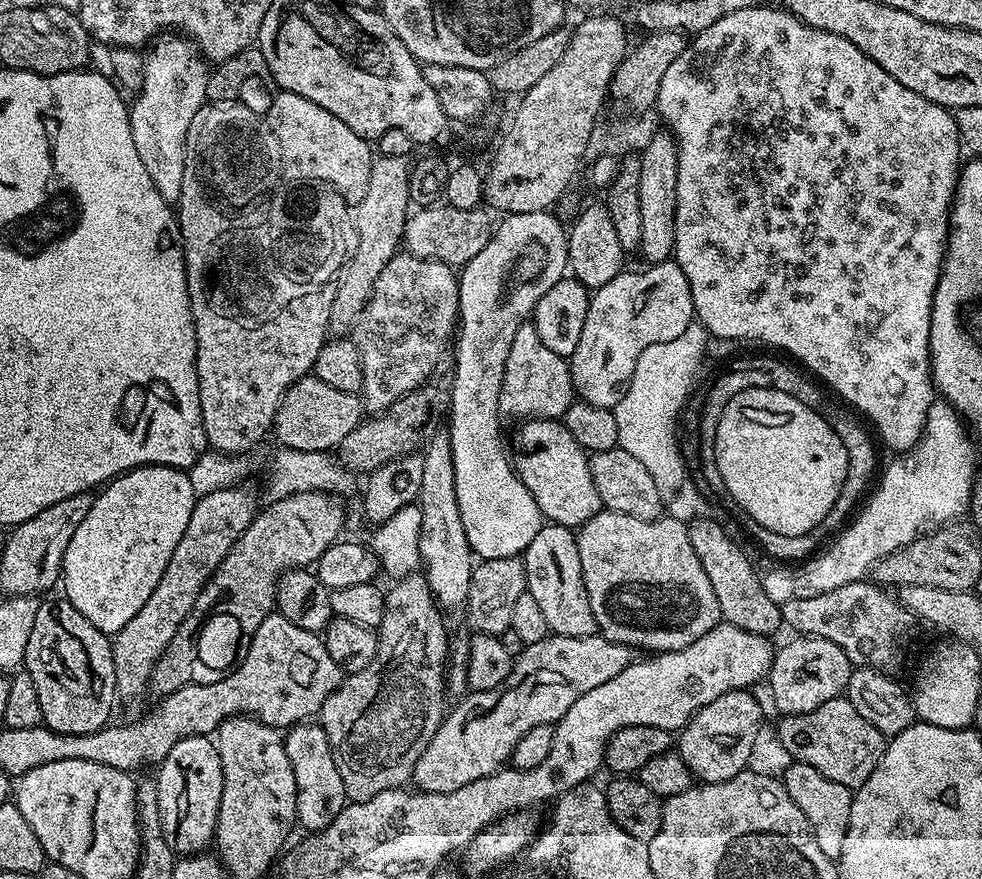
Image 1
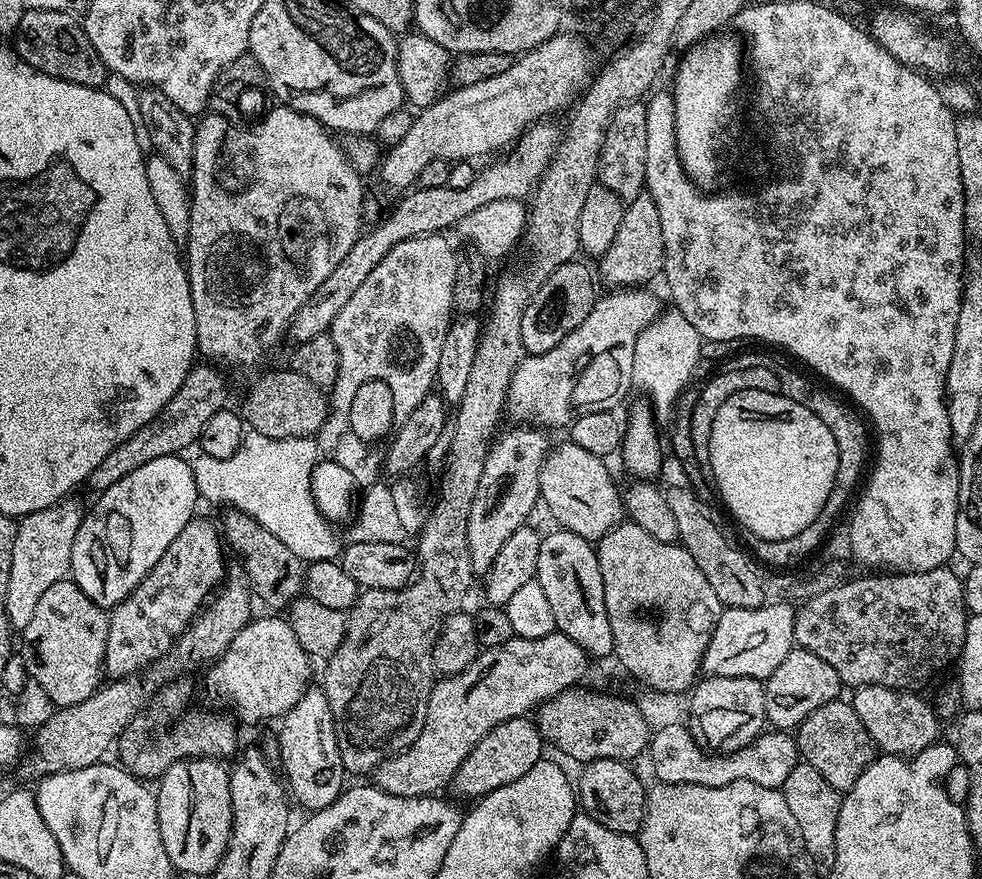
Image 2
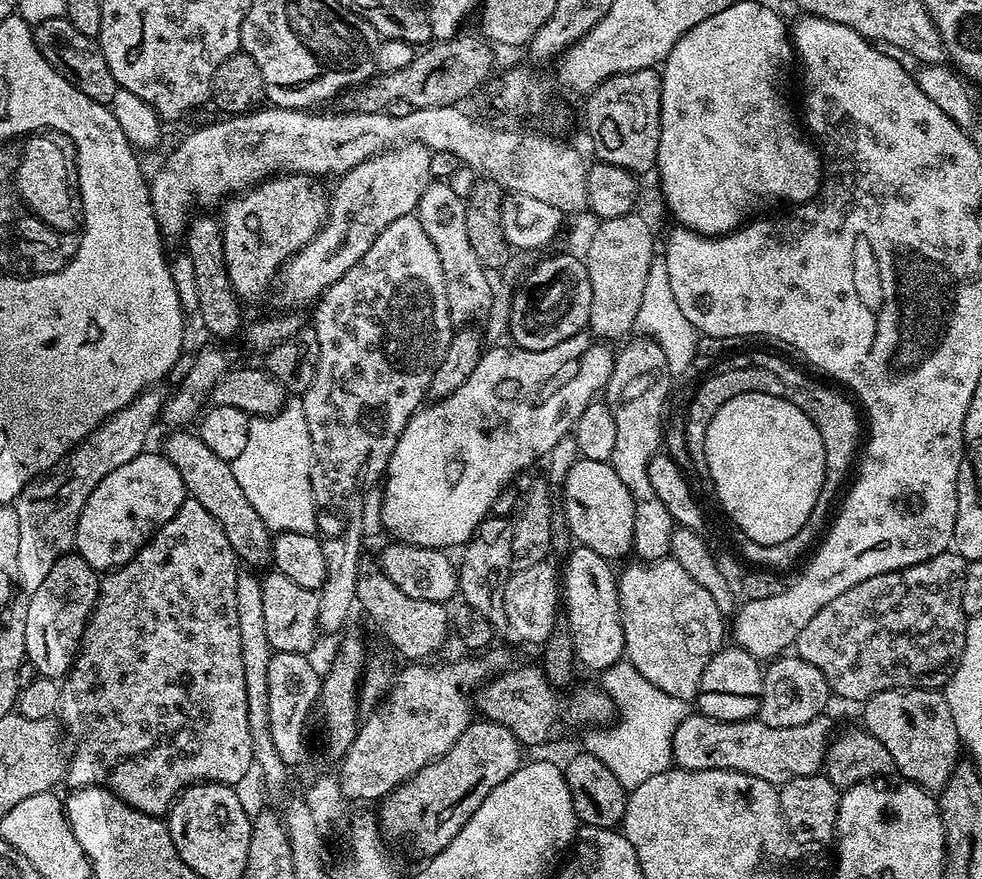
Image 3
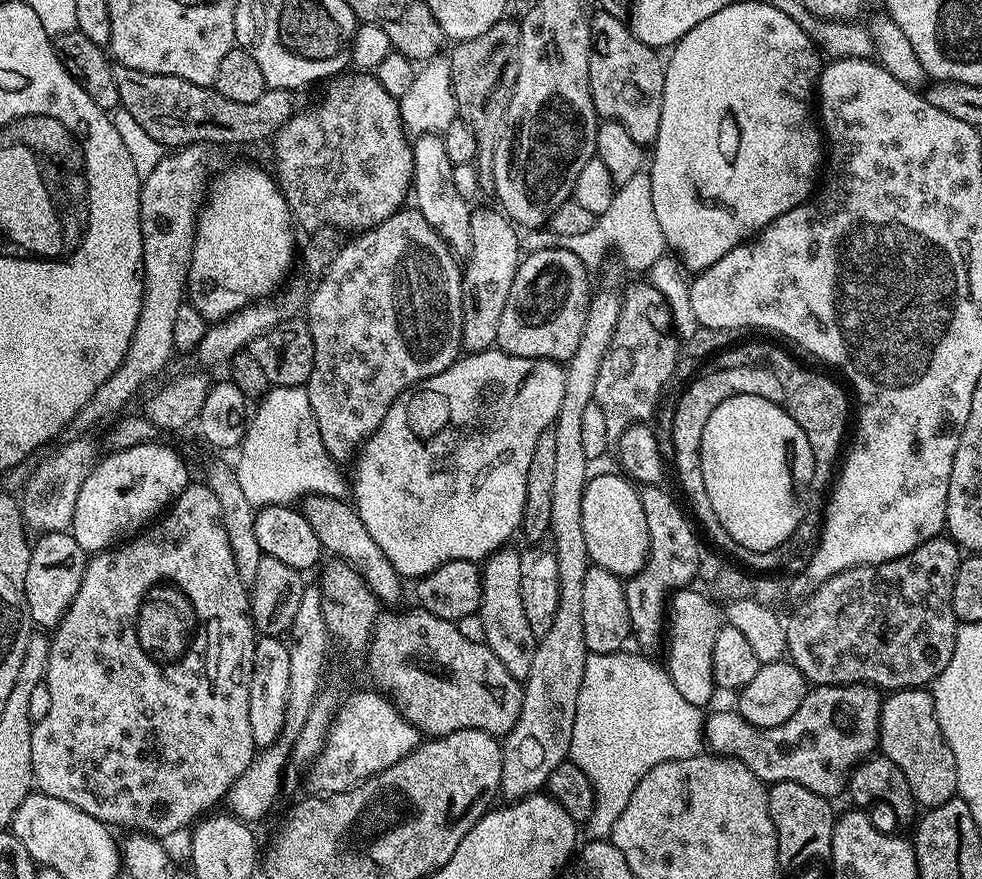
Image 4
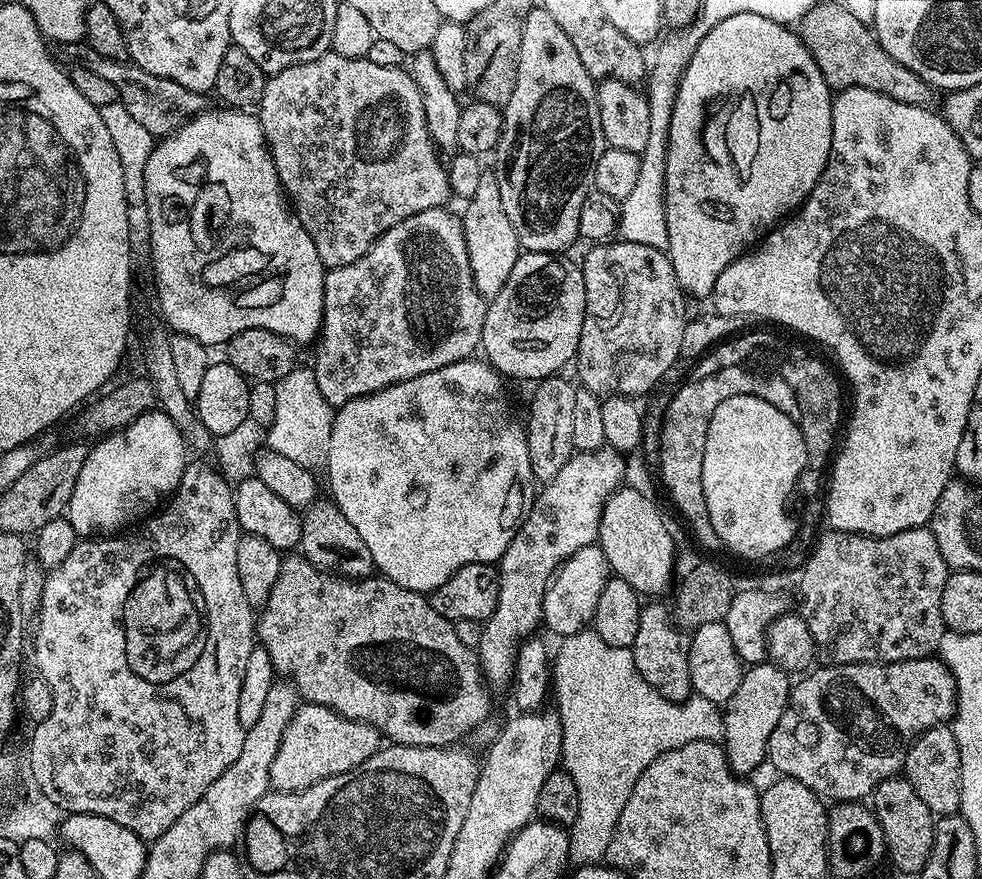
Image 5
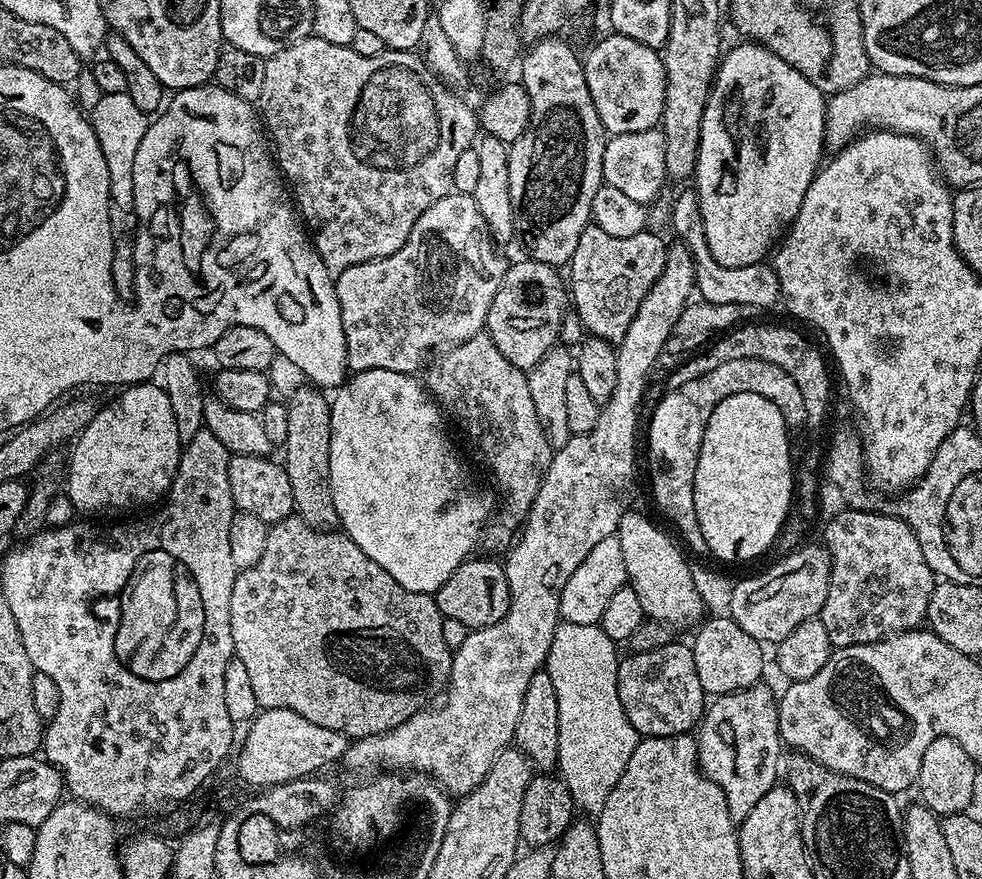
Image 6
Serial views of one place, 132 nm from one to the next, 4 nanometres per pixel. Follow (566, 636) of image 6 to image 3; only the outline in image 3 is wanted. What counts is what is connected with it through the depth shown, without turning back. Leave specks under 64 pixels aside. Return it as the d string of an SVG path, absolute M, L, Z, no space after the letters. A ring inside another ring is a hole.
M621 662L610 666L602 673L602 691L612 699L615 708L615 720L607 726L596 726L584 736L583 751L594 754L594 758L604 763L604 765L614 773L614 778L622 782L626 790L631 790L642 786L642 782L647 782L649 778L654 778L654 774L662 774L666 769L673 767L672 743L674 742L674 730L678 730L678 722L682 722L690 715L689 701L682 698L670 698L670 694L658 690L658 686L653 686L651 682L646 682L638 670L627 662Z

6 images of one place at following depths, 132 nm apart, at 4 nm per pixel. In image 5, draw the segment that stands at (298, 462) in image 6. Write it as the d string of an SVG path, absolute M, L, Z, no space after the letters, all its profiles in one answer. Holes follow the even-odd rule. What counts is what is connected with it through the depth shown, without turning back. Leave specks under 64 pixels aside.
M318 498L309 508L303 509L300 525L299 551L304 559L309 560L314 567L323 572L331 572L333 576L342 576L350 580L362 580L374 572L370 558L370 550L366 550L366 542L362 542L358 530L350 526L350 518L342 514L342 510L331 498Z

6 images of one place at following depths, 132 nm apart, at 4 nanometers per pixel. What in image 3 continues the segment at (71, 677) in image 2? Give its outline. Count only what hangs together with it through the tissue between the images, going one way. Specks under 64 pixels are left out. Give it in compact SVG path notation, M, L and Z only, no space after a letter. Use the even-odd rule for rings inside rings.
M69 554L58 558L58 562L54 562L42 586L38 586L38 590L34 590L27 597L26 660L33 664L39 675L48 676L51 680L60 680L72 669L76 654L80 650L80 641L84 638L84 628L92 617L92 611L100 593L100 582L101 577L97 569L91 568L78 554Z

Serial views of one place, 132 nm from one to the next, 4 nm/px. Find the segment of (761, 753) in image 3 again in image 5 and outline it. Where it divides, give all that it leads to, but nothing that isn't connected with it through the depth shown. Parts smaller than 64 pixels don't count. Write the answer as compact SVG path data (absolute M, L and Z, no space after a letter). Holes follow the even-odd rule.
M939 658L818 668L800 678L805 680L791 685L786 710L778 718L778 726L774 726L774 734L770 734L766 760L780 771L777 773L781 777L802 782L828 802L860 802L871 797L882 781L903 769L909 746L926 730L951 721L956 711L956 683Z

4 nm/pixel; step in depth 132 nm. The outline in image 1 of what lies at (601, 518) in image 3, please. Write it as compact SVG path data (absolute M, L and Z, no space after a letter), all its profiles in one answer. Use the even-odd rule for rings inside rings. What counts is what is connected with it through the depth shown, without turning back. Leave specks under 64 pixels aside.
M525 420L519 428L512 440L510 438L510 452L515 457L516 475L526 486L526 490L534 494L534 502L538 502L538 510L545 521L573 530L579 529L581 524L594 518L594 514L602 508L598 490L594 488L594 478L590 476L589 453L585 452L582 446L578 446L578 442L574 442L570 430L566 430L566 426L560 420Z

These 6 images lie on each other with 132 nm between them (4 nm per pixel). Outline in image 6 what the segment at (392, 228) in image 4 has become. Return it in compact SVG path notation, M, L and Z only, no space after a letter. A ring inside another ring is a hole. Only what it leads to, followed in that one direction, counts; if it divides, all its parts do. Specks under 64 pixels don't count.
M454 190L446 198L438 198L438 202L414 222L414 230L410 230L410 238L406 238L402 250L394 250L394 254L386 258L362 262L338 273L334 283L338 310L342 314L342 330L346 334L349 369L353 373L398 370L416 374L420 363L422 368L437 350L481 335L488 322L490 302L494 302L494 294L498 294L498 286L502 286L506 267L506 260L500 257L495 246L486 218L482 218L472 195Z

